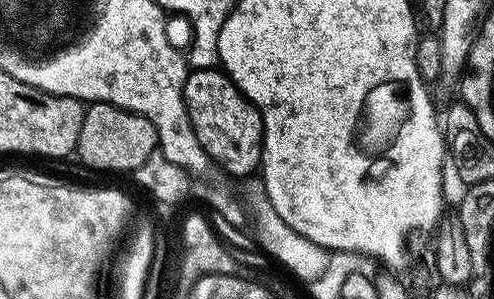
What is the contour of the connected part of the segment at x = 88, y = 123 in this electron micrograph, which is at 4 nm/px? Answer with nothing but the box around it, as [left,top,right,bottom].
[77,102,159,173]

